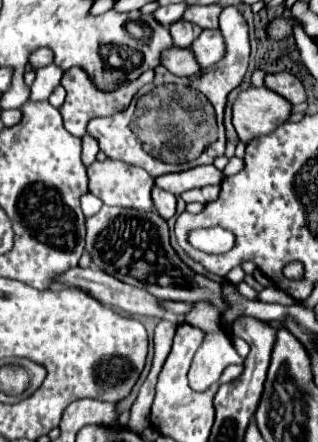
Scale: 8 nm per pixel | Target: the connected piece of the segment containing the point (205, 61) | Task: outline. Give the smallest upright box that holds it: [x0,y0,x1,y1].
[190,31,226,69]

